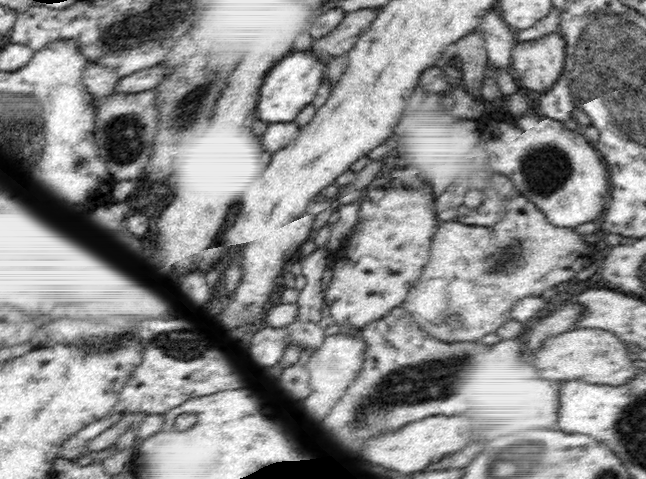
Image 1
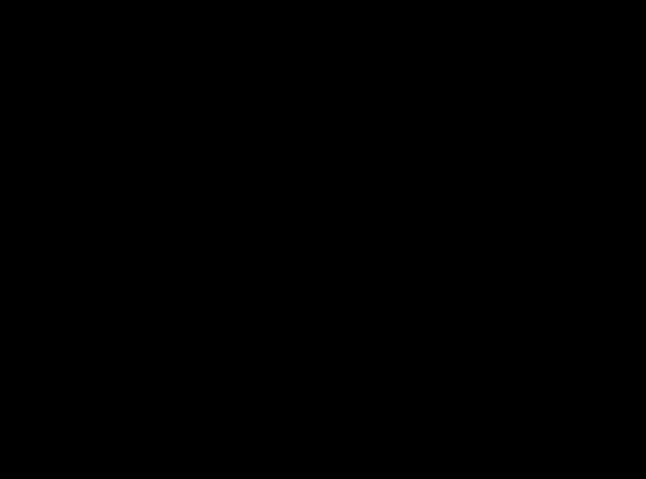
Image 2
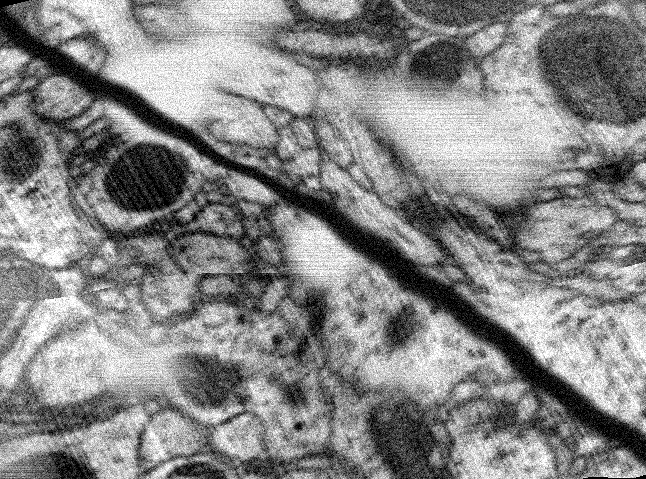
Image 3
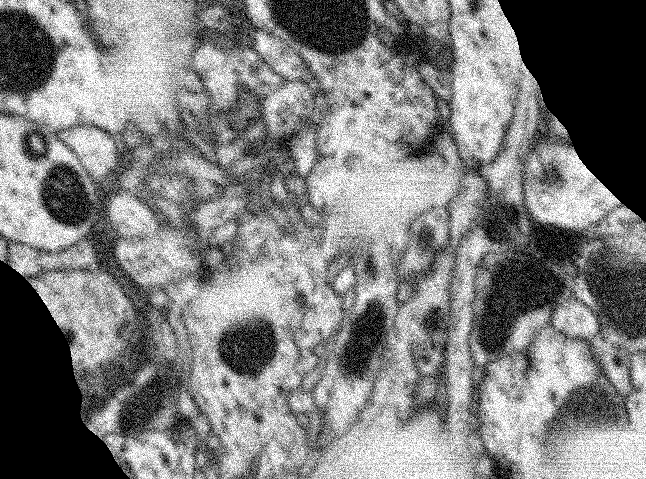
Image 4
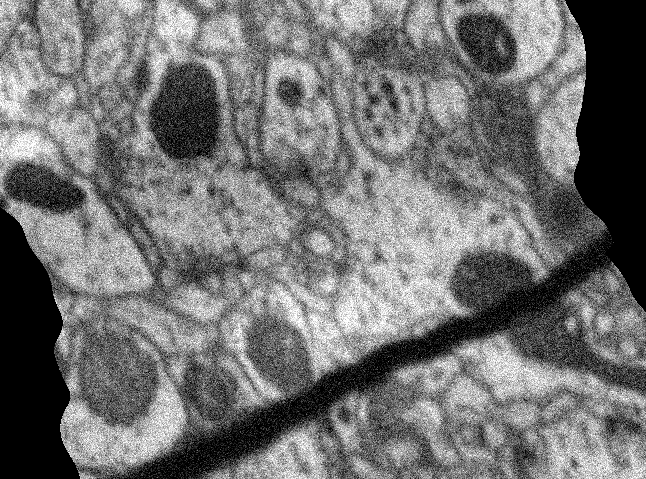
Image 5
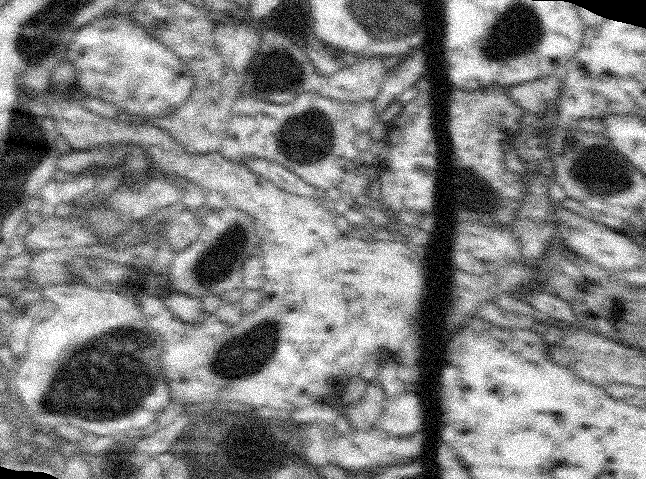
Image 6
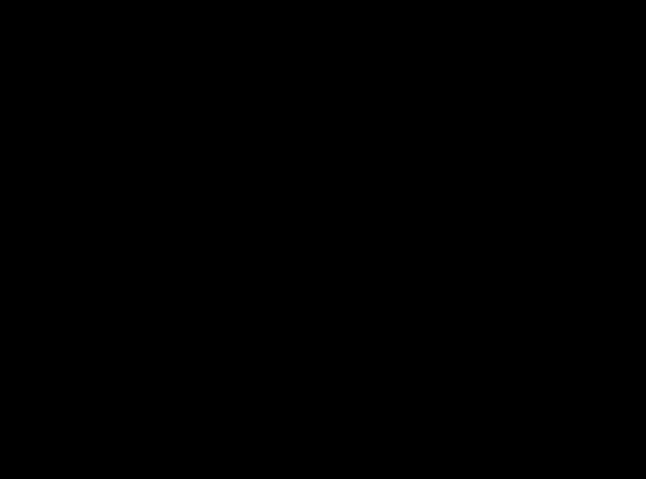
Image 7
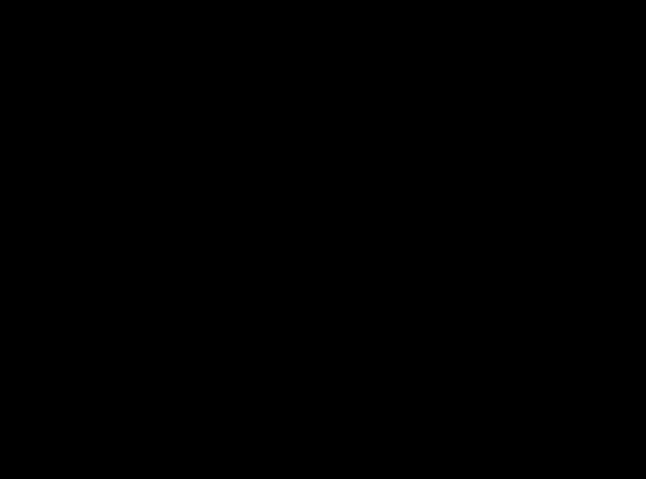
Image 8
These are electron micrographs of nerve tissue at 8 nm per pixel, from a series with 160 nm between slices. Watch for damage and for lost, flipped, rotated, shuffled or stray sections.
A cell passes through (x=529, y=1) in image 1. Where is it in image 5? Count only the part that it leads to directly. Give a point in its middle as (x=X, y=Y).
(x=22, y=89)

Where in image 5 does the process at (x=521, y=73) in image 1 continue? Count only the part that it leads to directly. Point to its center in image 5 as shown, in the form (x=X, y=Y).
(x=58, y=16)

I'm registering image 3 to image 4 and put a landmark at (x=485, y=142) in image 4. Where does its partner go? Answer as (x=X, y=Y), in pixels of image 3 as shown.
(x=266, y=67)

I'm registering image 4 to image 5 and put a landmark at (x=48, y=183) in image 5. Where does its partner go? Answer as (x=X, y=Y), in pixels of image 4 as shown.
(x=468, y=2)

